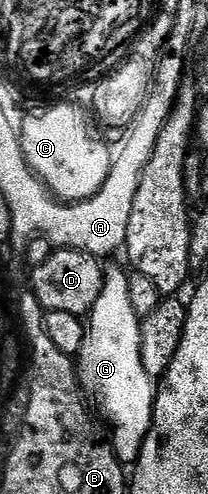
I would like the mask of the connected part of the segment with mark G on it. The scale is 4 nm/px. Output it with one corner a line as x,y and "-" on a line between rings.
118,268
105,269
100,298
96,298
96,306
88,314
88,331
82,349
78,351
76,357
79,385
92,404
94,399
93,407
95,409
98,407
106,415
106,420
110,423
108,443
113,448
118,463
123,466
133,466
138,463
138,455
142,453
152,422
156,395
155,381
148,374
144,374
144,368
140,362
139,336
142,325
136,310
132,310
132,302
128,299
128,280
127,273
122,273

